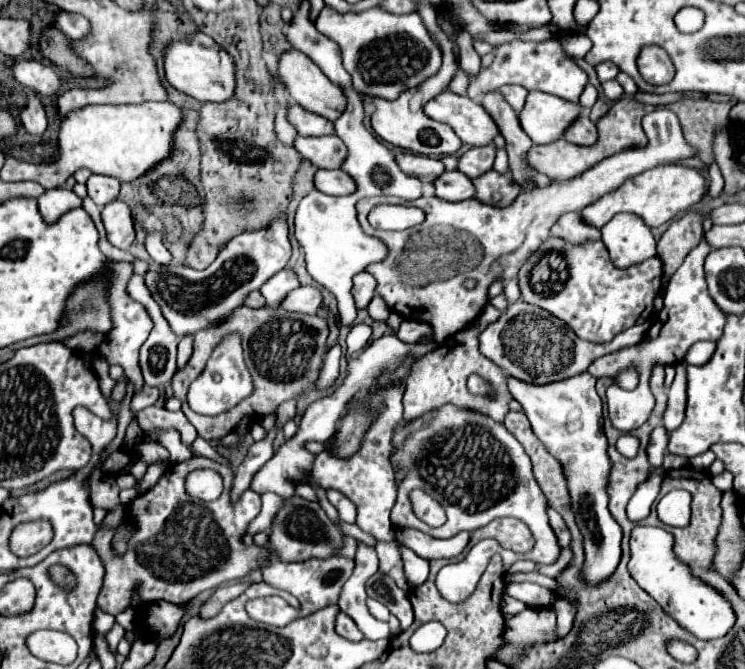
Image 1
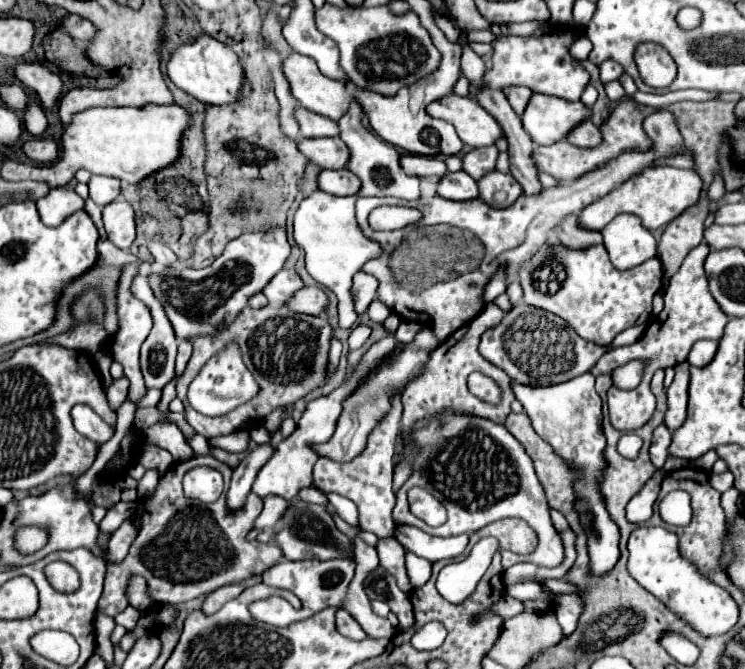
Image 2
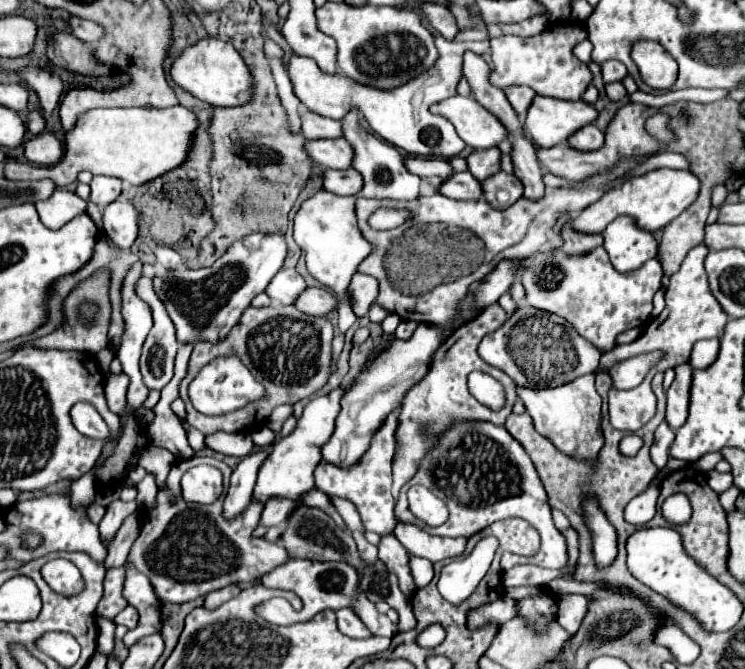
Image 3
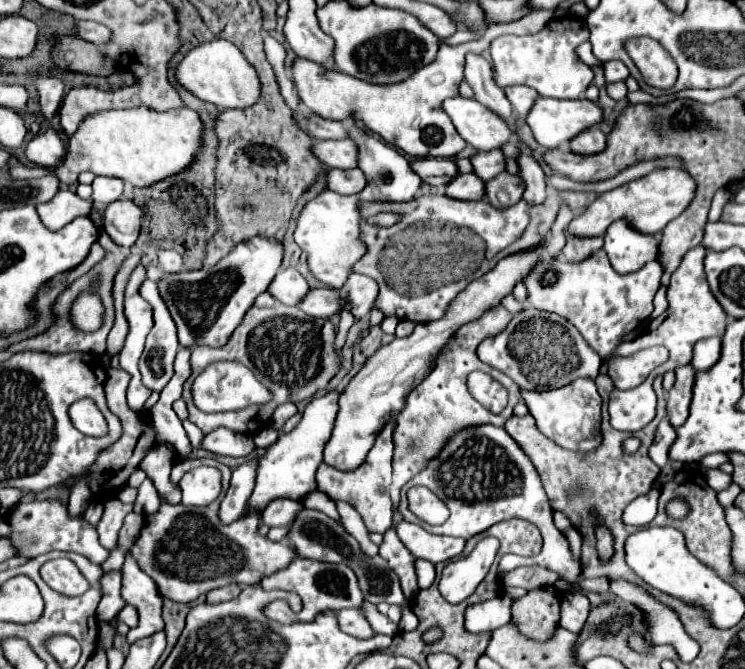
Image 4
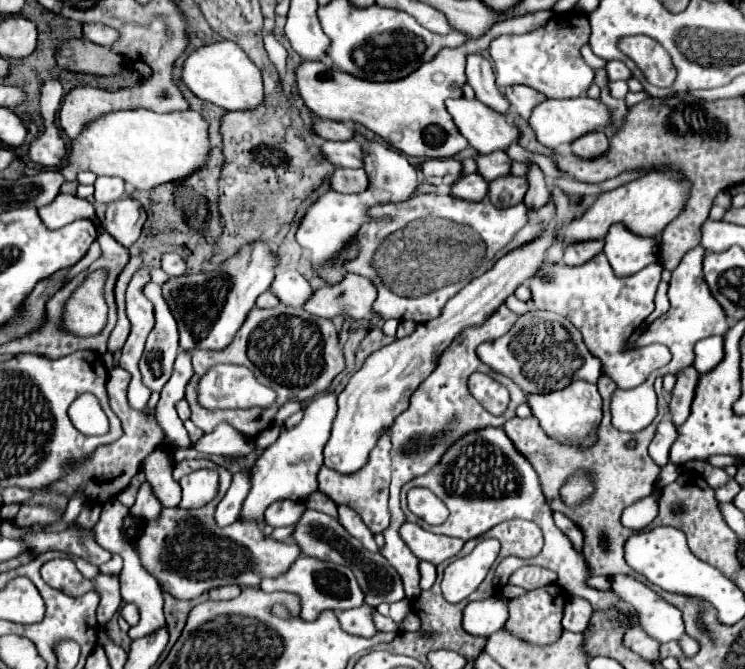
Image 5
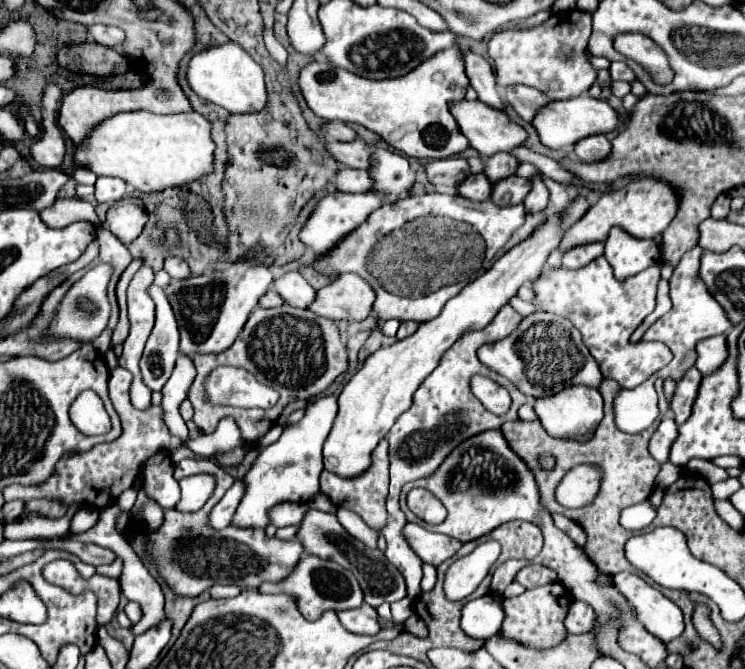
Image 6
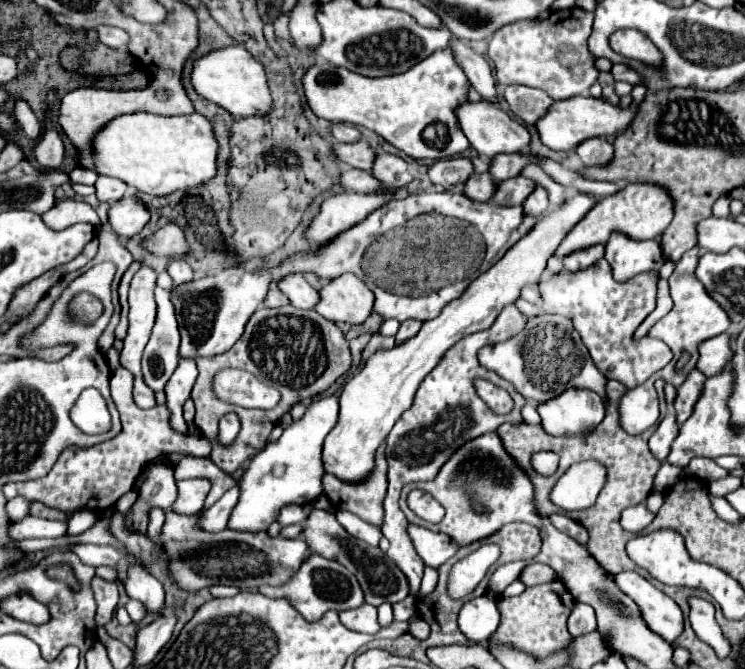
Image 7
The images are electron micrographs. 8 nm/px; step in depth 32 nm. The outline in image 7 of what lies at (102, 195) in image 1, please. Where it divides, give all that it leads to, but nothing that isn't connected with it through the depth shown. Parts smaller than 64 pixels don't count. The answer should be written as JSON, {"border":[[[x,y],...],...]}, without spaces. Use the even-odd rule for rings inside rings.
{"border":[[[100,176],[96,182],[96,196],[100,202],[116,202],[126,194],[128,186],[122,180],[110,178],[110,176]]]}

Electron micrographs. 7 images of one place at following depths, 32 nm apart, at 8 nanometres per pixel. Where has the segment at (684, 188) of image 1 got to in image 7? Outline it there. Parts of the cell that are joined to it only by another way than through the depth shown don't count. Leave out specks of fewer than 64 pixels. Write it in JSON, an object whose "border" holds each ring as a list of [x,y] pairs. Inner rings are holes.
{"border":[[[628,184],[614,196],[602,198],[586,216],[580,220],[562,240],[556,258],[564,258],[576,250],[584,250],[596,244],[606,244],[612,232],[620,232],[632,240],[650,240],[664,232],[664,228],[672,220],[672,198],[662,190],[654,188],[654,184]]]}

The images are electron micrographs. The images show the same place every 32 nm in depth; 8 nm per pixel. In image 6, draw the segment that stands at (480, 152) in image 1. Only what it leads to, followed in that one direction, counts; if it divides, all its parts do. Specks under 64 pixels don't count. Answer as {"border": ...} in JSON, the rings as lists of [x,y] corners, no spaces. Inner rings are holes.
{"border":[[[496,154],[496,156],[490,156],[486,158],[486,170],[484,174],[496,182],[496,180],[504,180],[504,178],[510,178],[516,174],[516,168],[518,168],[518,158],[514,158],[512,154]]]}

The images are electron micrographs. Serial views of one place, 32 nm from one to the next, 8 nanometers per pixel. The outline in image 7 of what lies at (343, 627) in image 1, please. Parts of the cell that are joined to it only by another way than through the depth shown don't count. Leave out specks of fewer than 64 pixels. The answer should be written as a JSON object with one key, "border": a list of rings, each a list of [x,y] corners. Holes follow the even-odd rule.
{"border":[[[362,604],[356,610],[340,612],[340,622],[354,632],[366,632],[366,634],[376,634],[380,630],[380,624],[376,620],[376,608],[370,604]]]}

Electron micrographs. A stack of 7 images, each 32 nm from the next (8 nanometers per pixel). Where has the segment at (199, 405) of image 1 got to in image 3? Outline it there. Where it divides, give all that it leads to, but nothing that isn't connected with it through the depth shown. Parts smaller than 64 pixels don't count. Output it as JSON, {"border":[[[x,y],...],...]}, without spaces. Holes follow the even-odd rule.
{"border":[[[236,356],[212,360],[208,366],[200,370],[200,374],[190,384],[190,400],[194,408],[200,410],[202,414],[212,414],[212,416],[244,408],[246,404],[258,402],[264,396],[266,396],[264,386],[252,376],[252,372],[240,360],[236,360]]]}

